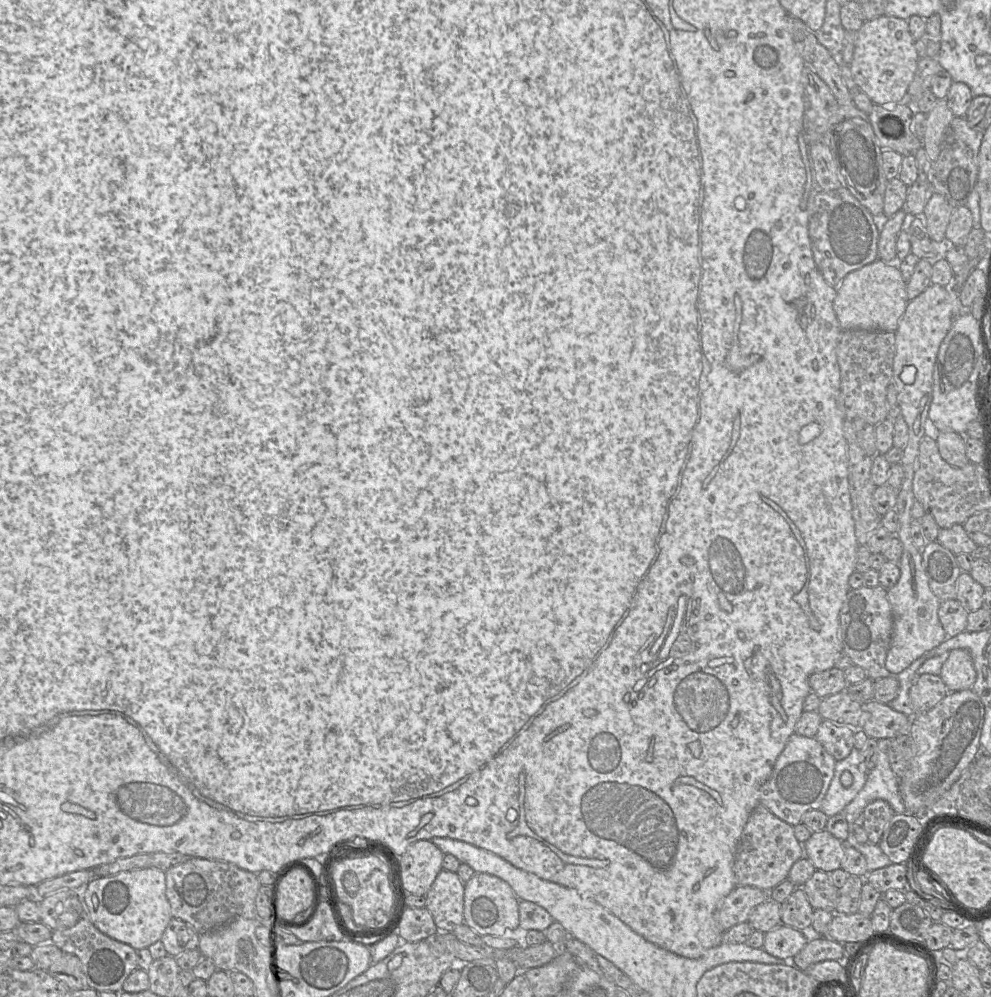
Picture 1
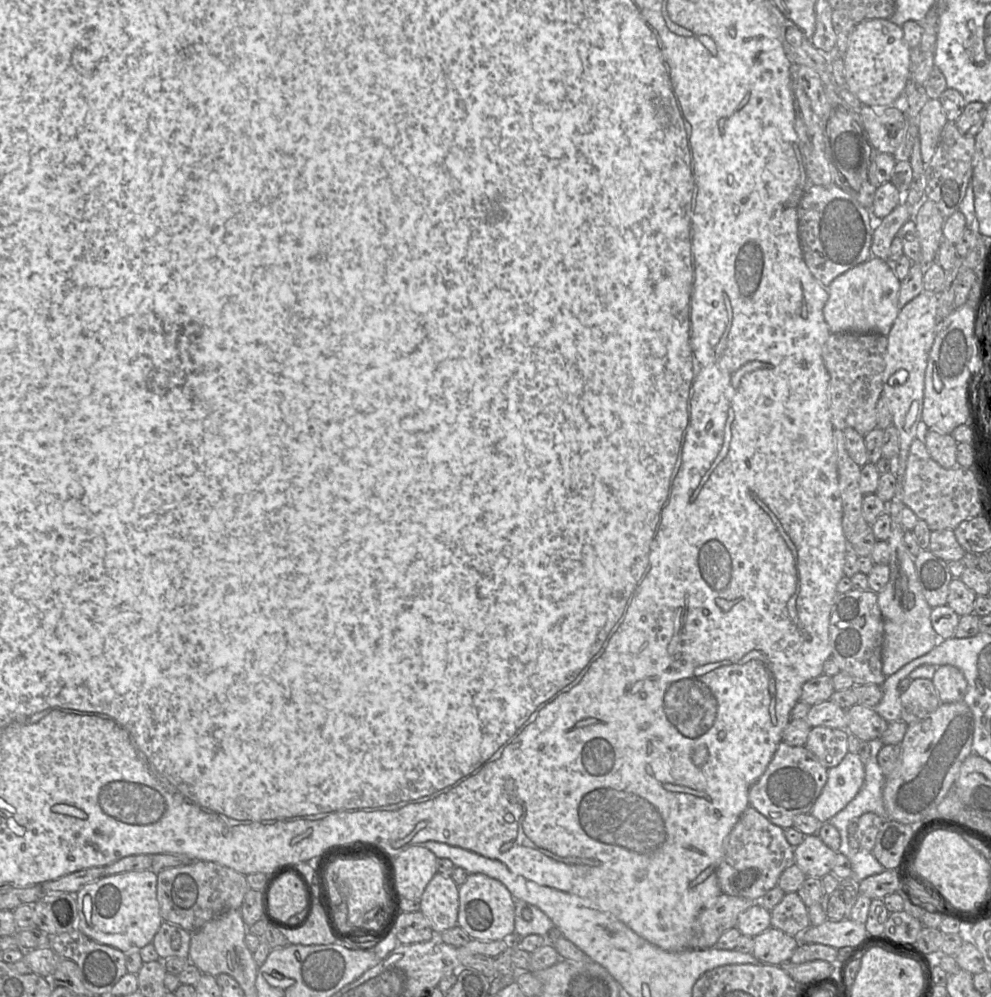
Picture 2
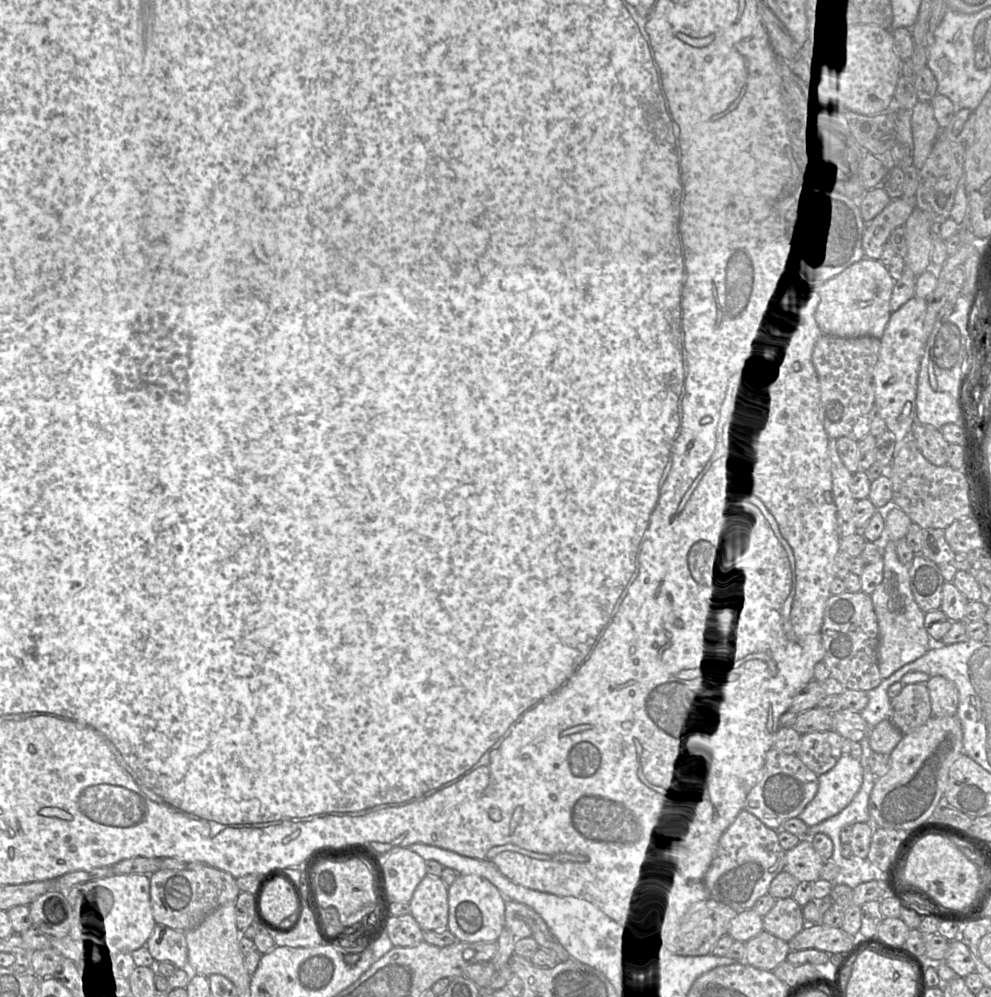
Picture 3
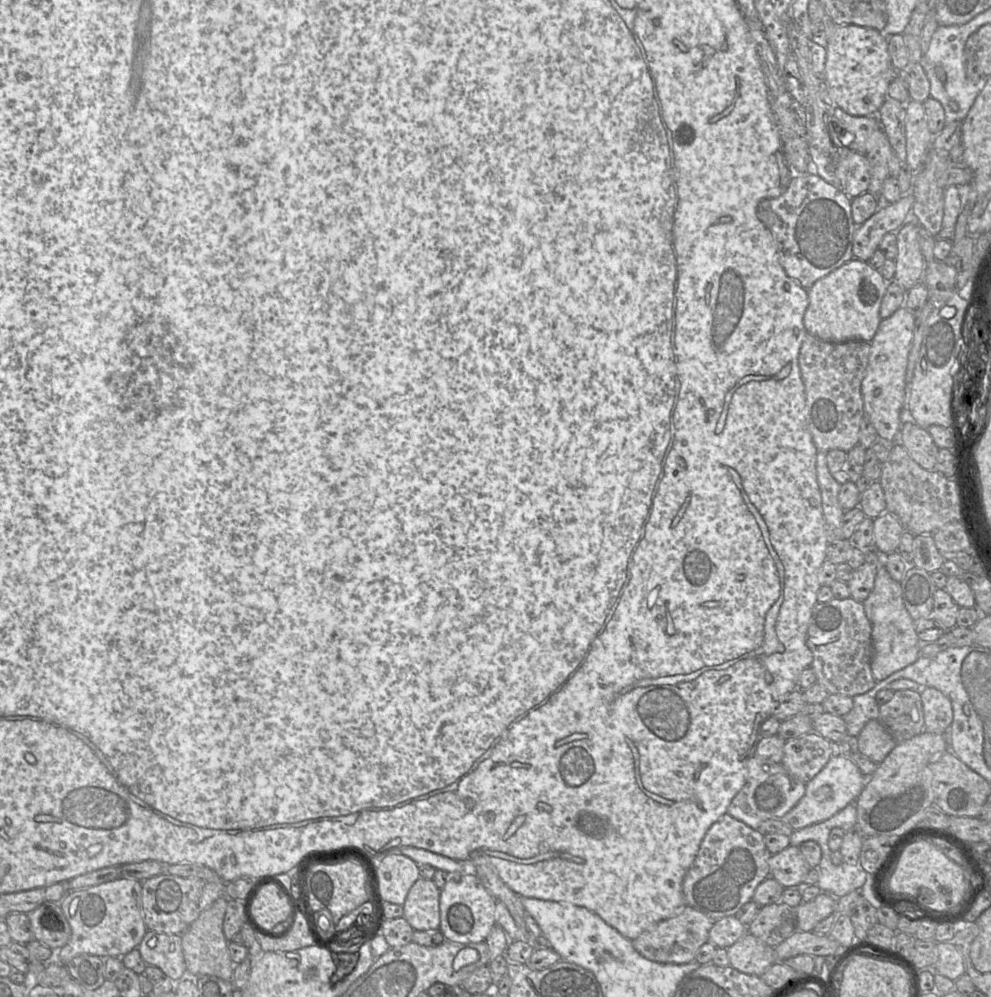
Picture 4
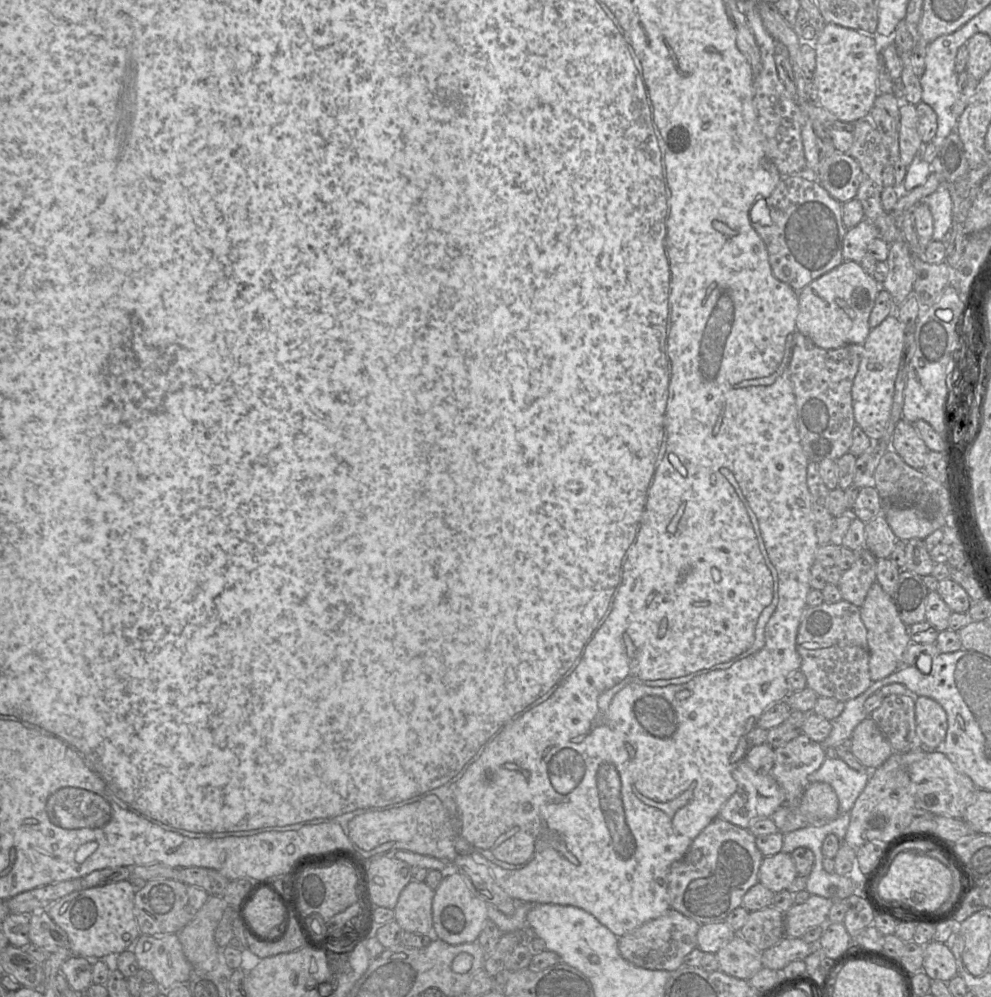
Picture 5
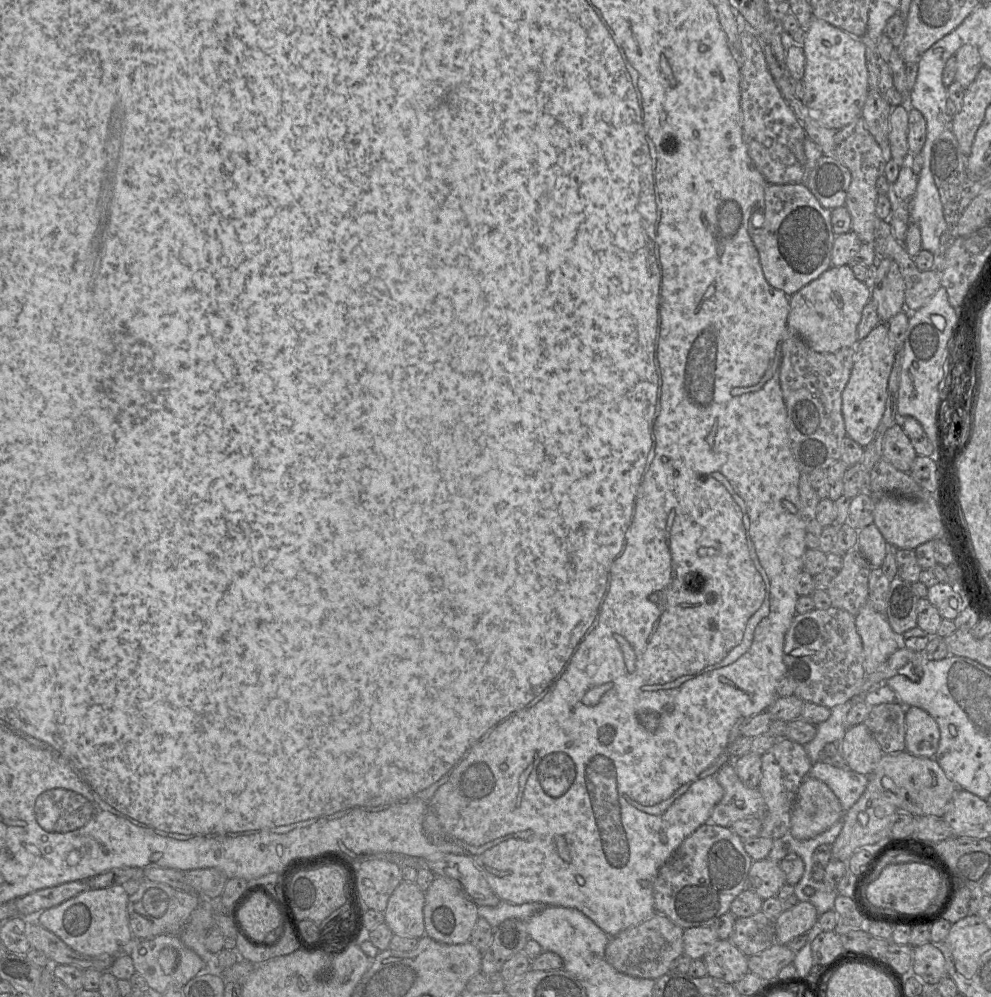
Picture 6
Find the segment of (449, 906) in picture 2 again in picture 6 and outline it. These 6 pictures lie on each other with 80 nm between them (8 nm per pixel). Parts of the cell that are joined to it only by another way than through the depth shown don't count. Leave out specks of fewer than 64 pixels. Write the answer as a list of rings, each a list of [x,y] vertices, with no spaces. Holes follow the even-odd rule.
[[[402,881],[391,894],[384,916],[394,935],[413,938],[426,935],[425,892],[416,882]]]

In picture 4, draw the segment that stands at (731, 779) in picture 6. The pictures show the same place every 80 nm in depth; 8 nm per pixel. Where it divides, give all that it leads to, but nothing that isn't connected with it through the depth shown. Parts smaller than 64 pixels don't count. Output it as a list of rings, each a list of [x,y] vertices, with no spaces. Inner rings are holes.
[[[750,757],[747,761],[746,781],[729,804],[726,814],[757,830],[766,820],[780,820],[802,799],[806,783],[792,778],[781,763]]]

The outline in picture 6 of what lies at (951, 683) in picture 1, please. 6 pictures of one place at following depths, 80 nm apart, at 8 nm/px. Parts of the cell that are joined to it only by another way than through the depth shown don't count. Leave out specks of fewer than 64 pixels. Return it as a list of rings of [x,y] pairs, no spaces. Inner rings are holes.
[[[907,707],[905,725],[905,751],[917,757],[934,758],[940,741],[936,721],[921,708]]]

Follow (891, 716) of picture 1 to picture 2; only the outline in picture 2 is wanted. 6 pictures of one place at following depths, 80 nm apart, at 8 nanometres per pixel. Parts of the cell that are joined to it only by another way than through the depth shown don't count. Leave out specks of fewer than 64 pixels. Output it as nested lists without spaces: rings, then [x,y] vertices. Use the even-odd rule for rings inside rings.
[[[855,704],[847,709],[846,714],[846,730],[861,741],[879,739],[888,726],[888,722],[871,707]]]

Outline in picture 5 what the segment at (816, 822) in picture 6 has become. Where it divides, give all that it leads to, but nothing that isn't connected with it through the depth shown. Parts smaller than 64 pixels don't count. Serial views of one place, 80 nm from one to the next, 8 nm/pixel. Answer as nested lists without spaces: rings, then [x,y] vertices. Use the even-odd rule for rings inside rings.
[[[823,782],[808,783],[798,803],[807,826],[822,826],[838,814],[838,799],[833,788]]]

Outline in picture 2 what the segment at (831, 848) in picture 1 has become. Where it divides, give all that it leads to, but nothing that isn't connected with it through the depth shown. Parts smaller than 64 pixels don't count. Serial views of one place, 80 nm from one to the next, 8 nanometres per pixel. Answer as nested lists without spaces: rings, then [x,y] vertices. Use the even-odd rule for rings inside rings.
[[[805,835],[802,843],[794,848],[794,864],[807,877],[821,879],[830,873],[836,854],[817,835]]]

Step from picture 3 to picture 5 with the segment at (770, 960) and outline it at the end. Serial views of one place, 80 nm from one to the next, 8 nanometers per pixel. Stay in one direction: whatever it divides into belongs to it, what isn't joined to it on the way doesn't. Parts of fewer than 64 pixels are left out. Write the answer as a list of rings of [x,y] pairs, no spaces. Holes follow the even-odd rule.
[[[736,935],[716,954],[719,970],[735,978],[748,980],[763,968],[762,951]]]

